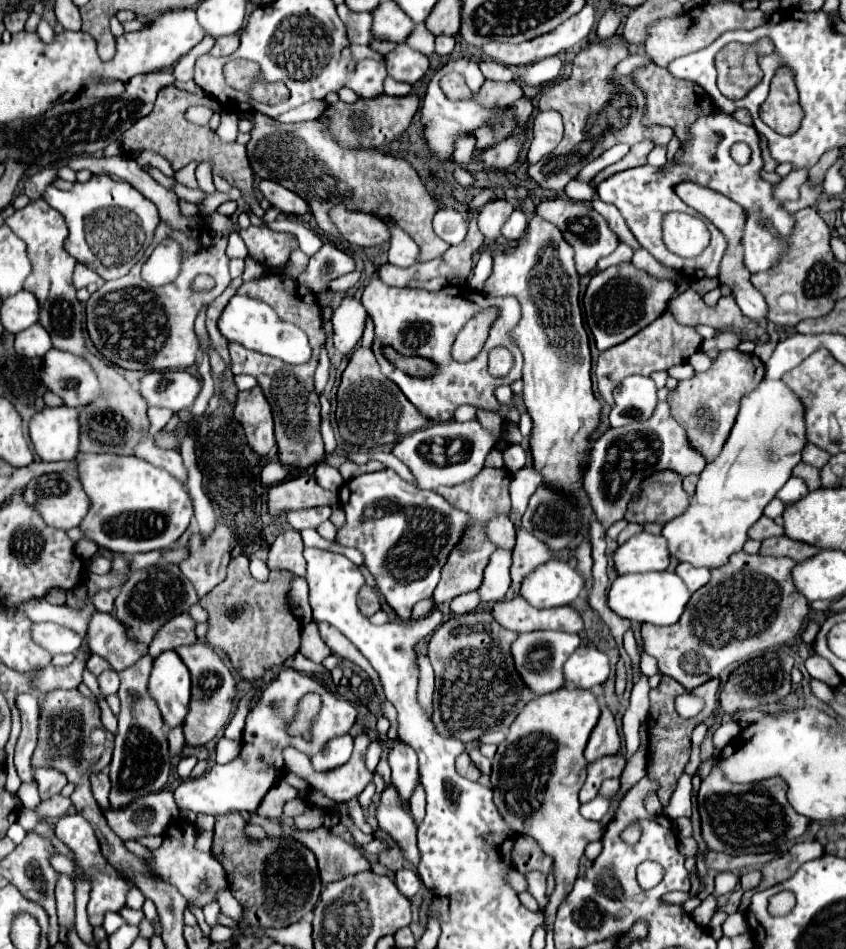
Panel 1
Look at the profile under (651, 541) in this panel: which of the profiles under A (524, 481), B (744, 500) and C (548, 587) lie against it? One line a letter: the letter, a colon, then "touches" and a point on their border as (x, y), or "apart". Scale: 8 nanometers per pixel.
A: apart
B: touches (666, 544)
C: apart

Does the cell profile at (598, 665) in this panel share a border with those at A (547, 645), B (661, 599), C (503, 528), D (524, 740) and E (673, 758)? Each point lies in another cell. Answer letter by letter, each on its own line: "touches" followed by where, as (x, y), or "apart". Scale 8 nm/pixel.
A: touches (566, 661)
B: apart
C: apart
D: touches (578, 687)
E: apart

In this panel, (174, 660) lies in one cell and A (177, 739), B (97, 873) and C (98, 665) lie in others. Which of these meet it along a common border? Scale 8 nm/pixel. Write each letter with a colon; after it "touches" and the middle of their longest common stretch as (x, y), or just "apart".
A: touches (174, 727)
B: apart
C: apart

